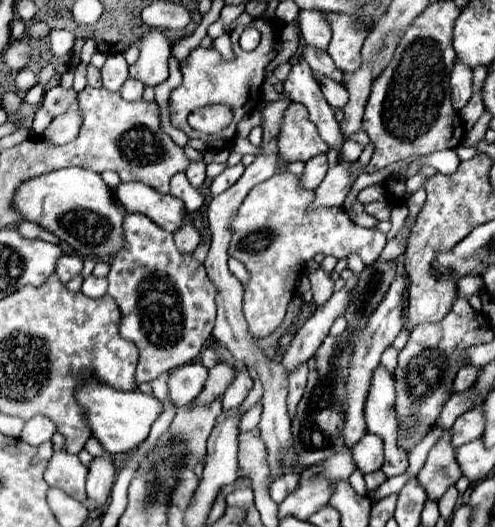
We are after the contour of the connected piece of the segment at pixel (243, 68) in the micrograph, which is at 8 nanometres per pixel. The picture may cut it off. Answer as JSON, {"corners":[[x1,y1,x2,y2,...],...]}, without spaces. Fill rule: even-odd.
{"corners":[[253,19,249,25,261,31,261,43,259,43,257,49,253,49,249,53,241,51,241,47,239,47,239,35,243,31,241,25,237,25,231,31,231,43,233,43,233,53,235,53,233,59,223,59,219,55,219,51,213,49,213,47,207,47,207,49,205,47,197,47,197,49,193,49,191,55,181,63,183,83,177,89,173,89,171,97,169,97,171,125,177,127,177,129,181,129,183,133,187,133,187,137,197,137,197,139,205,141,213,149,225,149,225,147,229,147,231,141,233,141,233,137,235,137,235,127,241,121,241,117,257,109,257,105,261,101,259,87,263,83,263,71,277,57,277,53,283,47,281,33,279,33,279,29,275,29,273,21,269,21,269,19],[205,93,207,93,207,101,205,101],[211,103,225,103,225,105,229,105,233,109,233,123,225,131,221,131,217,135,203,135,199,131,193,131,187,125,187,115,193,109,199,109,199,107,211,105]]}

